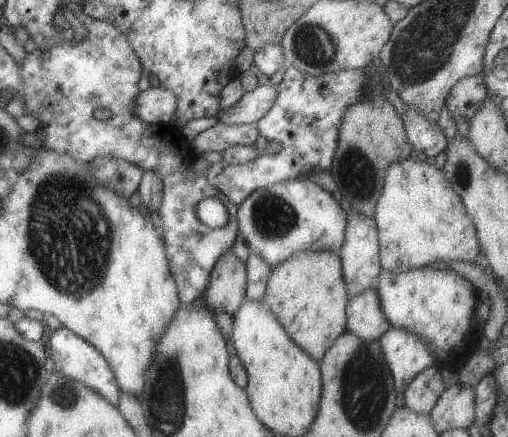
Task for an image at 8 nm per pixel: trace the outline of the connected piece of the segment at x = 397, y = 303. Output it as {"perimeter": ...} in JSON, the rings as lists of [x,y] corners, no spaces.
{"perimeter":[[[422,266],[406,273],[382,273],[376,279],[380,307],[392,327],[406,329],[418,335],[432,349],[434,357],[446,361],[450,353],[466,349],[466,336],[476,328],[474,311],[478,289],[471,281],[452,268],[434,269]]]}

